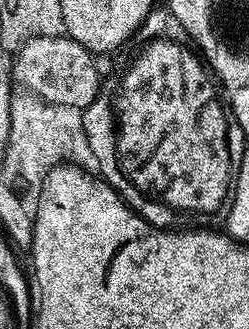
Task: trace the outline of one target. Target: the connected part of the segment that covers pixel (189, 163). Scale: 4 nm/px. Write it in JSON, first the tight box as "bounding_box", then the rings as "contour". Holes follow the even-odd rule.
{"bounding_box":[113,40,229,214],"contour":[[[151,40],[140,50],[119,84],[119,97],[113,100],[113,110],[118,115],[113,150],[123,152],[123,168],[131,172],[131,180],[139,188],[147,188],[147,198],[158,201],[163,192],[167,194],[163,172],[155,168],[155,174],[151,174],[151,164],[157,148],[173,146],[179,166],[165,172],[171,184],[171,207],[179,204],[179,214],[190,214],[195,208],[215,208],[219,204],[229,174],[227,144],[223,144],[223,107],[220,89],[194,47],[186,48],[175,40]],[[169,130],[175,130],[173,138],[165,136]]]}

